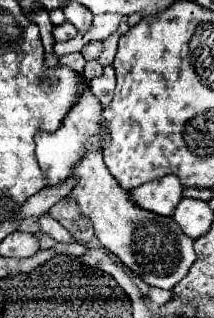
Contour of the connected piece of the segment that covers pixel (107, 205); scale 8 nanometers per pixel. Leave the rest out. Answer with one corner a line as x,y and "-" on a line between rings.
90,149
84,155
84,159
74,167
72,177
76,177
78,183
72,189
70,197
74,197
78,201
78,207
80,207
82,215
86,215
94,223
94,231
96,231
96,237
98,237
100,245
106,247
116,257
120,257
120,261
128,269
138,273
138,277
142,277
148,285
160,287
160,289
174,289
174,285
180,283
180,279
188,273
188,269
196,261
196,253
194,253
194,247
192,247
194,241
182,233
182,229
174,223
174,219
172,217
160,217
156,213
150,213
150,211
144,211
140,207
136,207
128,199
128,193
120,185
116,185
108,167
104,165
102,153
96,151
96,149

